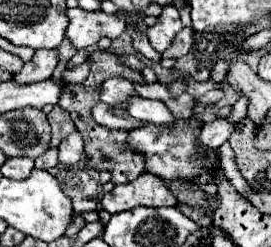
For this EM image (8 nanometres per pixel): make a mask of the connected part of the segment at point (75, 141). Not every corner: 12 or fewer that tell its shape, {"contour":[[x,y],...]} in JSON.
{"contour":[[72,131],[58,145],[58,159],[76,165],[82,157],[82,137]]}

